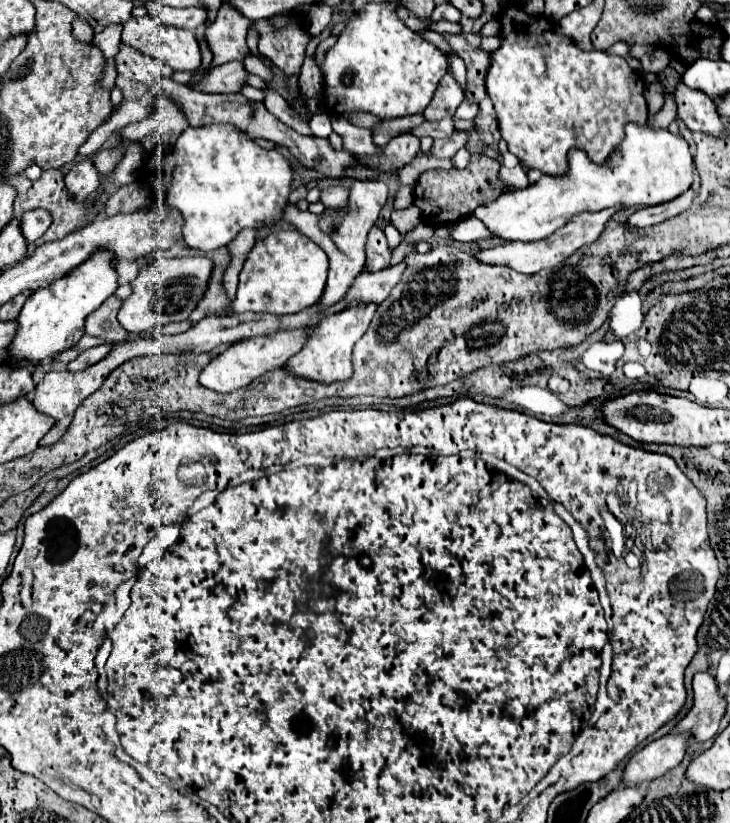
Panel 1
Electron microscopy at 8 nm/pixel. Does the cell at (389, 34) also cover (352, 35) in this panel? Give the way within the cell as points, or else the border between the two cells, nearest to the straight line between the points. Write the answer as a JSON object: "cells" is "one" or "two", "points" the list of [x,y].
{"cells":"one","points":[[372,38]]}

